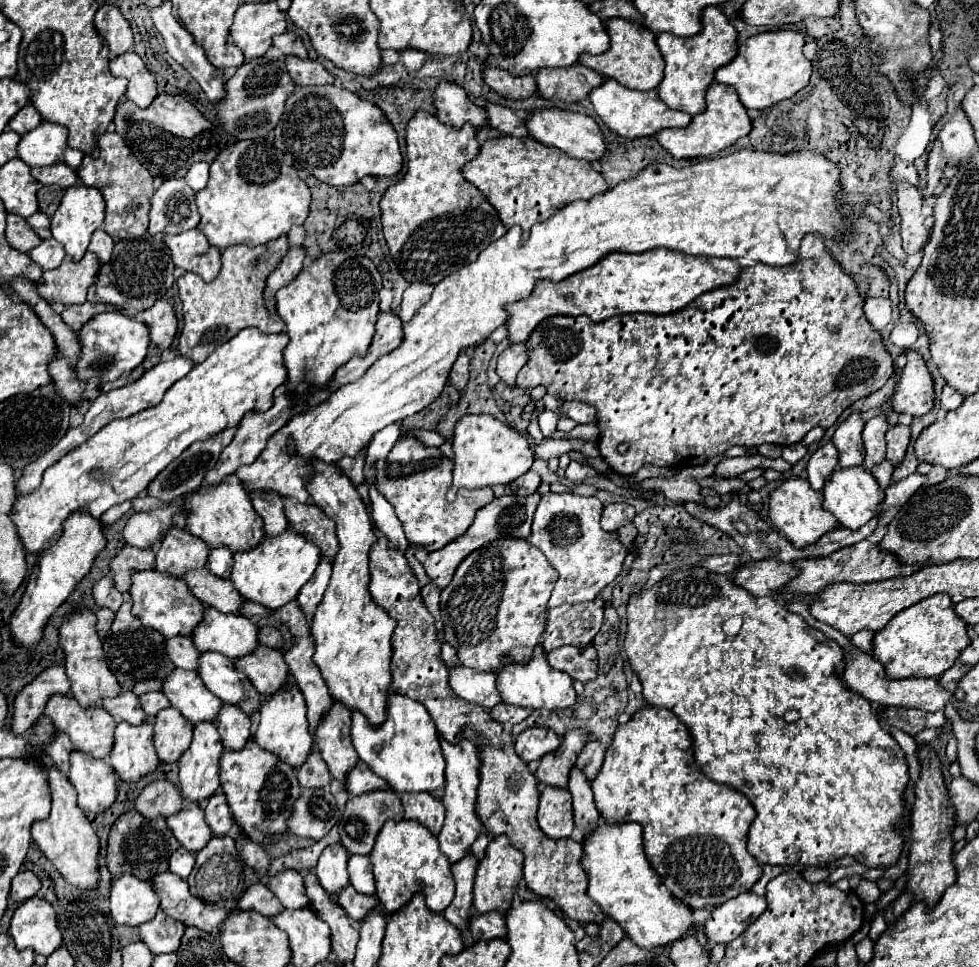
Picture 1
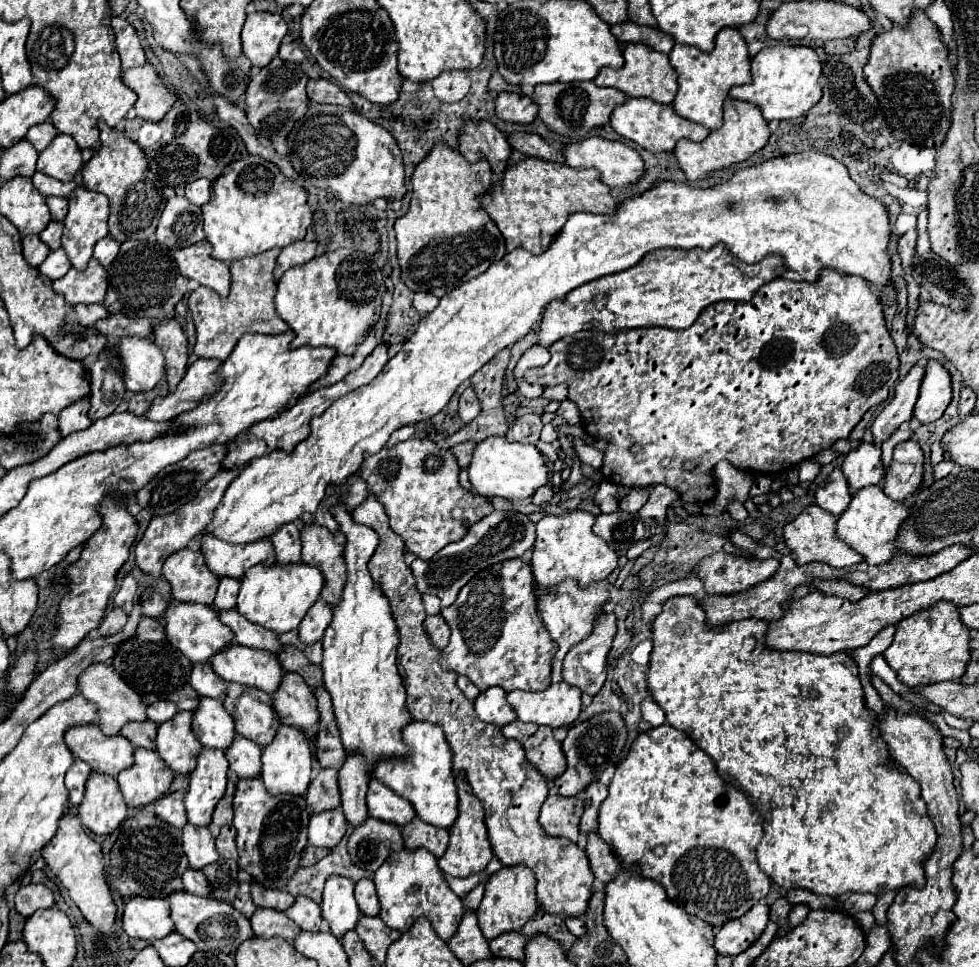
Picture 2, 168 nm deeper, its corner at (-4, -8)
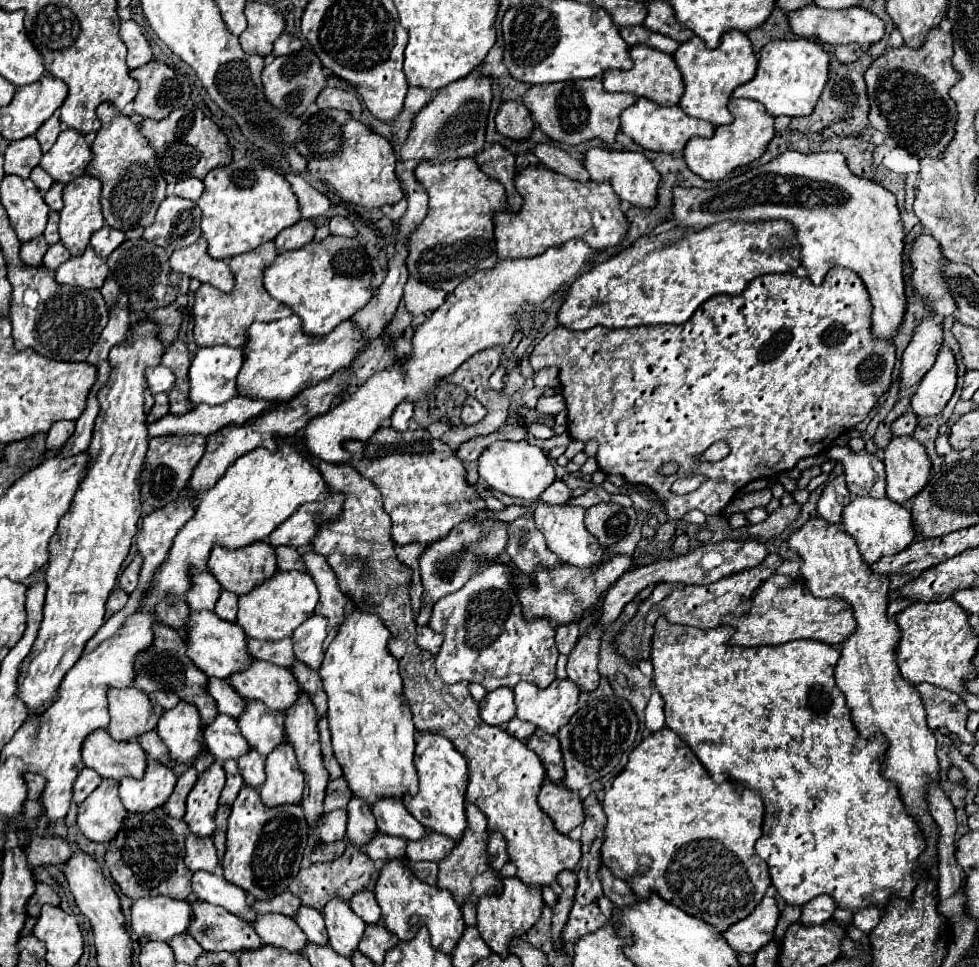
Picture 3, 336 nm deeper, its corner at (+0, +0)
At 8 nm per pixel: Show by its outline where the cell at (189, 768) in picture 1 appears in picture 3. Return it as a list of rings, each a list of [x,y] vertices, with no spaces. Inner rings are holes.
[[[214,762],[204,774],[198,776],[196,786],[188,794],[184,822],[198,836],[212,836],[216,830],[214,816],[218,810],[220,792],[224,788],[224,770],[220,762]]]

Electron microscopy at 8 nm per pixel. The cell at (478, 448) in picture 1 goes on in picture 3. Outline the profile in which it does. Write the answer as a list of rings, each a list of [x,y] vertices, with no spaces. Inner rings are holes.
[[[520,440],[520,442],[494,442],[488,450],[482,452],[482,456],[478,458],[478,464],[480,464],[480,468],[478,468],[480,478],[490,488],[500,490],[500,492],[504,492],[512,498],[520,498],[526,504],[538,502],[542,490],[544,490],[542,502],[546,502],[546,504],[566,504],[572,498],[572,490],[562,480],[556,480],[554,466],[546,458],[544,450],[538,448],[538,446],[528,444],[526,440]]]

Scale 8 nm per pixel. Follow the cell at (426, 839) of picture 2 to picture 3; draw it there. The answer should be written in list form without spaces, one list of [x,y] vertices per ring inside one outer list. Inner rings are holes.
[[[428,832],[426,838],[418,840],[418,842],[408,842],[406,848],[406,856],[408,860],[428,860],[428,862],[440,862],[450,850],[454,850],[454,842],[442,834],[434,834]]]

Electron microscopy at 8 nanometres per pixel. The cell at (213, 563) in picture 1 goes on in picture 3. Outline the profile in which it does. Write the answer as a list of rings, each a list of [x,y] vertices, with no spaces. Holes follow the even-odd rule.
[[[276,572],[270,580],[266,580],[262,586],[256,586],[250,594],[240,596],[240,602],[236,594],[222,592],[220,600],[216,602],[216,614],[226,620],[234,622],[236,614],[238,620],[236,624],[244,630],[246,638],[256,638],[256,640],[282,640],[290,638],[294,630],[314,614],[314,608],[318,604],[318,590],[314,586],[314,580],[310,578],[308,572]]]

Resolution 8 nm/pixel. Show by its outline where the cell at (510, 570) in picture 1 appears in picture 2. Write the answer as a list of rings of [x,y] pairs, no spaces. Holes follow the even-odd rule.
[[[516,558],[498,562],[468,582],[456,602],[440,610],[450,626],[450,642],[442,650],[442,666],[468,676],[476,688],[500,686],[510,690],[546,690],[550,686],[550,660],[556,644],[540,614],[530,562]]]

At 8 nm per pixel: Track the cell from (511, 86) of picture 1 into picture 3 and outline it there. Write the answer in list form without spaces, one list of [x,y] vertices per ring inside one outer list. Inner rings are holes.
[[[504,102],[496,116],[496,130],[514,142],[522,142],[530,138],[534,122],[524,104]]]

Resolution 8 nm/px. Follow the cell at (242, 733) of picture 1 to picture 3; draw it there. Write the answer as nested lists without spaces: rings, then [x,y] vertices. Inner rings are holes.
[[[250,750],[246,756],[242,756],[238,760],[238,768],[240,768],[240,774],[244,776],[244,782],[252,788],[260,788],[262,782],[266,780],[264,760],[256,750]]]

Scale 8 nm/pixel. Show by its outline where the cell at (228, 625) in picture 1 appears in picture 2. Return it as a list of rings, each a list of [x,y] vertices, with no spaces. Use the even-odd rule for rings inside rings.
[[[232,642],[226,650],[214,654],[214,660],[210,662],[220,678],[254,686],[268,694],[272,694],[282,680],[282,668],[274,654],[250,650],[248,646],[238,646],[238,642]]]

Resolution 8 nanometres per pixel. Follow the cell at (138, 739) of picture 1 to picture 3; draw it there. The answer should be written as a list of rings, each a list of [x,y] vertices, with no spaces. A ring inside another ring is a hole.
[[[150,760],[146,776],[142,780],[136,778],[120,780],[120,798],[128,812],[146,814],[150,810],[162,808],[166,804],[166,798],[170,798],[174,786],[176,786],[174,772]]]

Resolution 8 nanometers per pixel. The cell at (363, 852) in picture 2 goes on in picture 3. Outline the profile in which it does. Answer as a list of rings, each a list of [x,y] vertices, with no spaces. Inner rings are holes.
[[[376,834],[376,838],[364,848],[372,860],[402,860],[406,856],[406,840],[388,834]]]

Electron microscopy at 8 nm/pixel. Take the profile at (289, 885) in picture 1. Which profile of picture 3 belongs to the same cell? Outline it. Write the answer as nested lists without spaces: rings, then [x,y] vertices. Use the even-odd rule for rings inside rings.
[[[300,906],[300,910],[298,910],[294,920],[302,928],[302,932],[308,936],[308,942],[320,944],[320,946],[328,944],[326,928],[324,928],[324,918],[322,918],[322,914],[318,910],[314,910],[310,906]]]

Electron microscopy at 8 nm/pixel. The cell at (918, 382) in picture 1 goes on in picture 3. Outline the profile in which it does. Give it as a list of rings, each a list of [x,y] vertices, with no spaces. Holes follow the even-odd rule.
[[[942,348],[936,356],[934,366],[924,376],[916,394],[912,396],[912,412],[918,418],[936,416],[944,410],[956,388],[956,360],[950,348]]]

